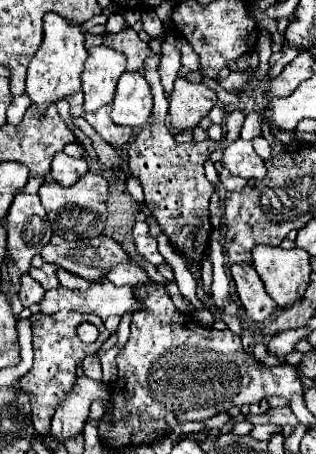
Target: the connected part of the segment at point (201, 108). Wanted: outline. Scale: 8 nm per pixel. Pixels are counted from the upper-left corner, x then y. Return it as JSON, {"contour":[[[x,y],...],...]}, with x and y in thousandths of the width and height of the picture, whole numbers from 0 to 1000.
{"contour":[[[566,170],[535,214],[541,280],[560,289],[611,284],[617,275],[630,275],[636,258],[649,258],[680,236],[680,227],[680,200],[636,183],[604,183],[585,170]]]}

